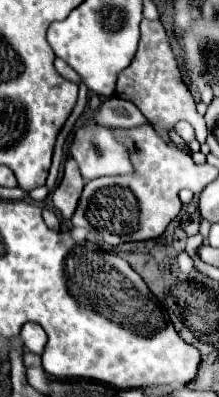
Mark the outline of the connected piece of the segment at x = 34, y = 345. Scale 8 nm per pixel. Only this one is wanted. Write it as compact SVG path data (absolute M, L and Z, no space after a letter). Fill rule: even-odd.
M31 322L25 324L19 338L21 338L23 346L25 346L29 352L33 352L33 354L43 354L45 342L47 342L47 334L45 334L45 330L43 330L41 326L31 324Z

